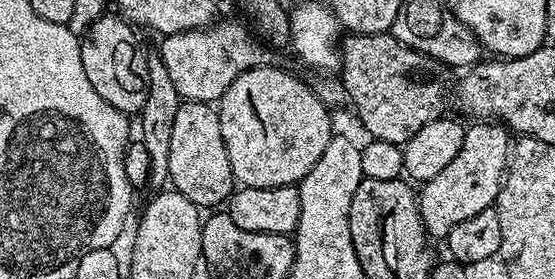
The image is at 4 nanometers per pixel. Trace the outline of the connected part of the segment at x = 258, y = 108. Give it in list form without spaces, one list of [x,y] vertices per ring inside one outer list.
[[[272,67],[246,70],[230,82],[218,101],[232,178],[245,188],[299,185],[334,135],[328,105],[298,77]]]

